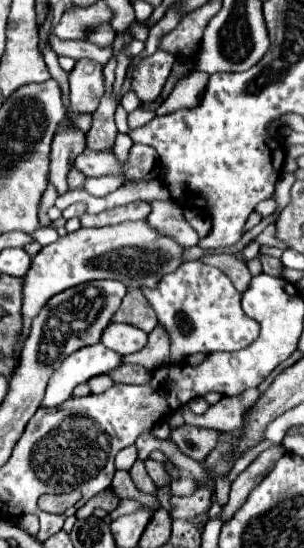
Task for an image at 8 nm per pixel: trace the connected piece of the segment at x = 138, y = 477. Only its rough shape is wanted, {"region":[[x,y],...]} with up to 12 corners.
{"region":[[137,459],[129,474],[141,492],[156,495],[144,462]]}

